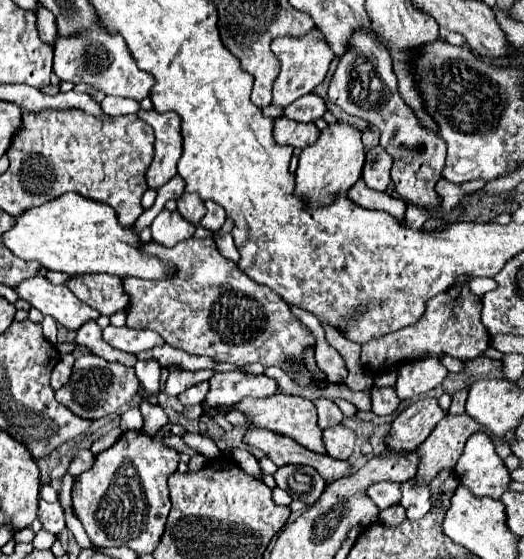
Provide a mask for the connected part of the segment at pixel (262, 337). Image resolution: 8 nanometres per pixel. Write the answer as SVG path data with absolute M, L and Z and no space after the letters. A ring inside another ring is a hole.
M192 237L176 247L164 247L150 241L144 245L144 251L172 261L176 265L176 273L166 281L144 281L134 277L124 279L124 289L130 295L126 327L152 329L168 345L190 355L204 355L238 367L250 363L282 367L290 379L302 387L330 385L328 381L314 379L304 365L304 351L316 343L312 331L296 315L292 315L290 307L282 297L278 297L278 293L252 281L234 261L222 257L214 239ZM290 363L298 363L298 371L292 371Z

